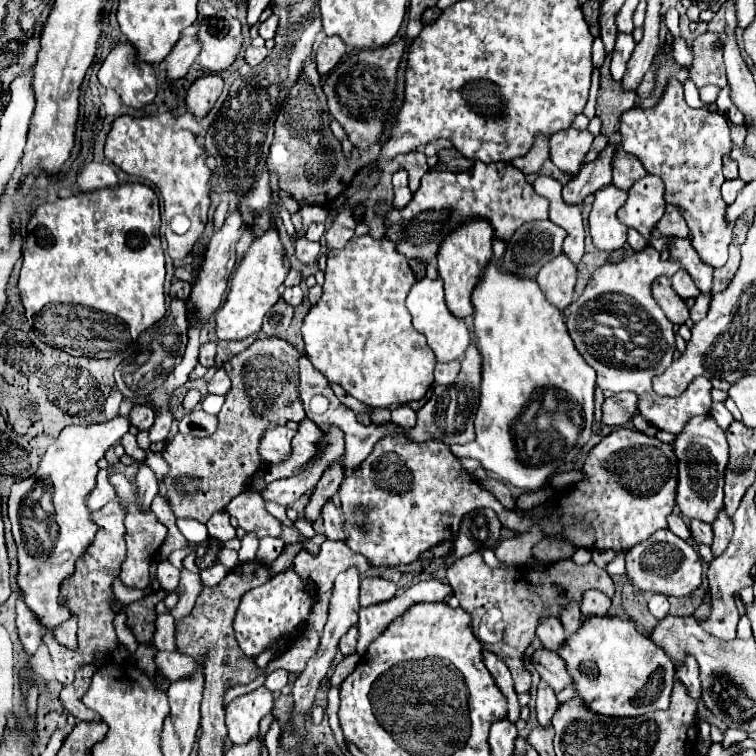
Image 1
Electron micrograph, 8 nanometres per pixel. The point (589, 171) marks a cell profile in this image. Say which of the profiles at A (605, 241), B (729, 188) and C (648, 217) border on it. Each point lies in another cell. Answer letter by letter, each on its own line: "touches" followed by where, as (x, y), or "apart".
A: touches (603, 187)
B: apart
C: apart

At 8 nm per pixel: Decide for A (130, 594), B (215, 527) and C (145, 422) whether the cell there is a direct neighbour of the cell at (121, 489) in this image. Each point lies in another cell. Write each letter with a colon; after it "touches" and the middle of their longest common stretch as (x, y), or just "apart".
A: touches (128, 586)
B: apart
C: apart

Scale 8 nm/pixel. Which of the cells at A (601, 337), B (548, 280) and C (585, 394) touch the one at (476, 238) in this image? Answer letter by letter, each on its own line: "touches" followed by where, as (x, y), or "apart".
A: apart
B: apart
C: touches (475, 286)

